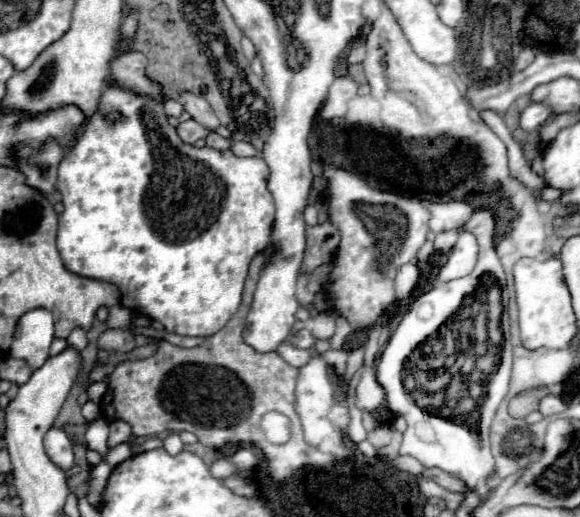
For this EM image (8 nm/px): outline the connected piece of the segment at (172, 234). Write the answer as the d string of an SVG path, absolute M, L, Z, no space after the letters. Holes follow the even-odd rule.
M109 85L99 101L99 111L89 119L87 129L75 143L75 147L63 157L59 163L59 177L55 189L63 195L63 207L65 211L59 215L59 231L57 231L57 249L63 259L63 265L81 277L99 279L111 285L117 285L121 291L121 305L129 311L159 321L165 331L177 333L177 335L189 335L189 337L209 337L217 333L237 311L241 303L241 293L247 277L247 269L251 259L265 249L269 243L269 233L275 217L275 203L267 189L269 179L269 167L261 157L237 157L233 151L217 151L211 147L197 149L193 145L185 145L175 127L167 123L167 115L163 111L163 105L157 105L157 101L149 101L149 97L137 97L135 93L121 93L121 89L113 89ZM103 107L117 107L123 115L123 121L109 125L103 119Z

